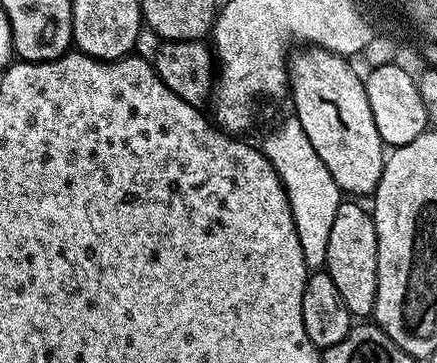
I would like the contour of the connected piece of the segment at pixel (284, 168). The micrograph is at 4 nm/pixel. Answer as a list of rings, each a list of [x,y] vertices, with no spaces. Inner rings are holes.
[[[287,116],[287,119],[268,136],[267,143],[262,143],[261,149],[273,164],[287,193],[308,271],[322,271],[327,265],[329,228],[333,228],[333,216],[337,216],[337,208],[341,201],[340,188],[333,180],[329,168],[321,164],[321,156],[313,152],[309,136],[305,136],[305,132],[299,129],[299,121],[293,116]]]

